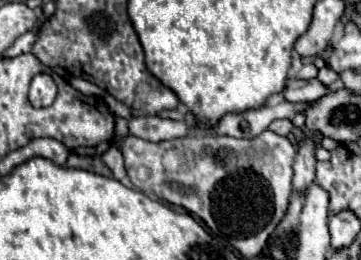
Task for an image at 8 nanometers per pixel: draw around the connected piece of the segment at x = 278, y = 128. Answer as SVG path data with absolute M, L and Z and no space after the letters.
M278 119L278 121L272 121L268 129L270 131L276 131L278 135L288 135L294 129L294 125L292 125L290 119Z

